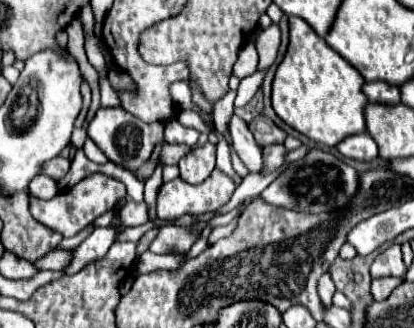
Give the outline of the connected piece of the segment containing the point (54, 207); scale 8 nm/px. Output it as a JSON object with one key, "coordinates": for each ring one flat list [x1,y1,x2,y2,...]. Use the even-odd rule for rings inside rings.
{"coordinates":[[91,174,89,178,81,180,77,186,57,194,51,200,37,200,31,198,31,214,35,220,39,220,43,226,59,232,63,238,71,238,77,232,81,232,87,224,91,224,95,218,111,210,121,196,125,196,125,186,119,180,109,180,111,176,105,174]]}

